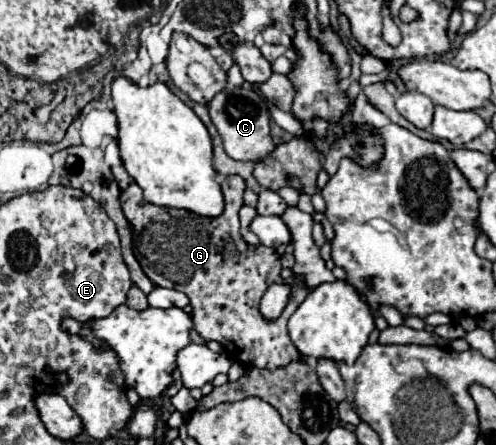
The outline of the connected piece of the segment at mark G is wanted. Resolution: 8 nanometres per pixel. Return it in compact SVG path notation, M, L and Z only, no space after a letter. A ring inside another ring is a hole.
M227 176L225 182L221 184L223 192L227 192L225 198L225 210L217 218L203 218L191 212L183 210L167 210L167 208L143 208L151 206L143 202L141 190L131 186L133 190L125 190L121 194L123 198L123 212L129 212L129 222L133 226L133 238L135 238L135 256L143 268L143 272L149 276L149 280L155 286L165 286L165 288L175 288L181 290L189 296L191 306L193 306L193 322L195 330L203 336L203 340L217 340L221 342L229 352L233 352L231 358L233 362L239 362L243 366L259 366L259 368L281 368L287 366L293 360L299 360L299 352L289 340L287 334L287 320L293 316L293 312L299 308L299 304L307 296L307 288L299 284L297 290L297 300L289 300L285 312L281 318L275 322L267 322L261 312L259 312L259 302L263 292L267 290L269 284L281 282L281 256L277 254L275 248L265 248L263 244L251 246L243 240L239 232L239 210L243 206L243 194L245 194L245 182L239 176ZM135 212L151 212L149 216L133 216Z

